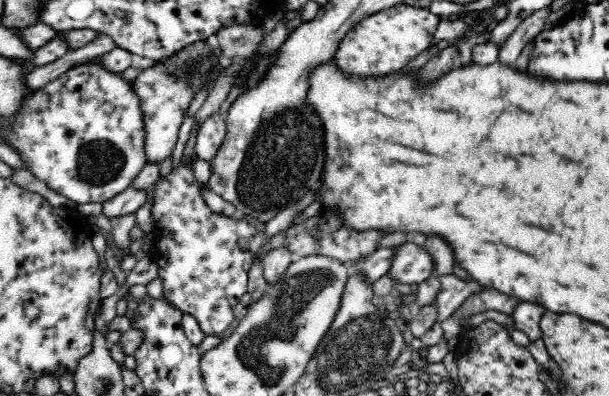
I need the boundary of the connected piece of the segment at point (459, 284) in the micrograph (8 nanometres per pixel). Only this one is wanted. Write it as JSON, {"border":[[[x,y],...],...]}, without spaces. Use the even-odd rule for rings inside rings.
{"border":[[[453,273],[440,276],[440,289],[434,298],[436,306],[437,322],[445,322],[471,293],[479,292],[483,289],[476,280],[465,281]]]}

